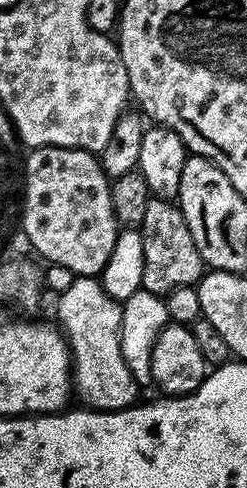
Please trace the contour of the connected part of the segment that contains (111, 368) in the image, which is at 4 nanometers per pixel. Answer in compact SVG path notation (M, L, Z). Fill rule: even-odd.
M76 276L71 285L57 297L58 324L70 348L71 385L81 397L84 406L99 410L125 410L138 402L141 387L130 374L123 359L120 331L122 325L122 304L111 299L101 287L100 280L94 277Z

